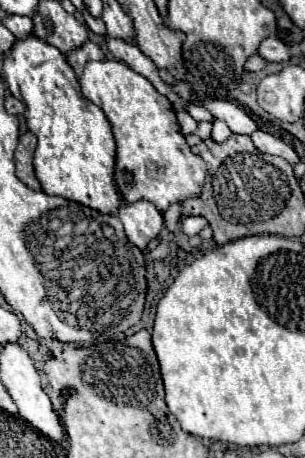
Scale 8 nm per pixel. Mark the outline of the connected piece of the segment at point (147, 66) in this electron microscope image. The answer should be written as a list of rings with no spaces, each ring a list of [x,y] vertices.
[[[108,34],[100,36],[100,40],[108,46],[108,50],[110,50],[116,58],[124,60],[134,72],[146,76],[146,78],[156,86],[156,90],[158,90],[160,94],[168,96],[168,100],[172,102],[174,110],[186,110],[186,108],[184,108],[184,100],[182,100],[178,94],[174,94],[174,92],[170,90],[168,84],[164,84],[164,82],[160,80],[160,76],[158,76],[158,68],[154,66],[154,62],[152,62],[150,58],[146,58],[134,42],[128,44],[128,42],[124,42],[124,40],[114,40],[114,38],[110,38]]]

